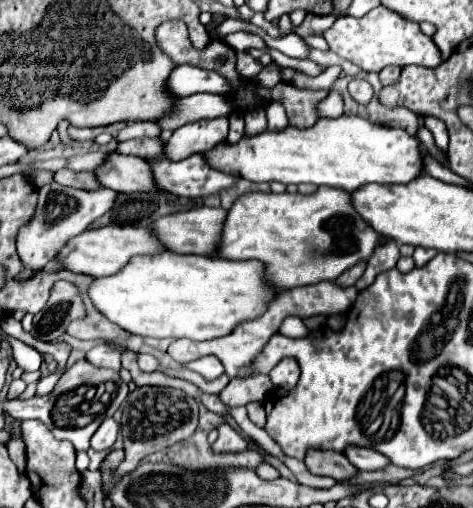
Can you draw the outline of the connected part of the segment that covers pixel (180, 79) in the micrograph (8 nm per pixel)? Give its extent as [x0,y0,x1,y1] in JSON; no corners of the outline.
[169,66,231,98]

